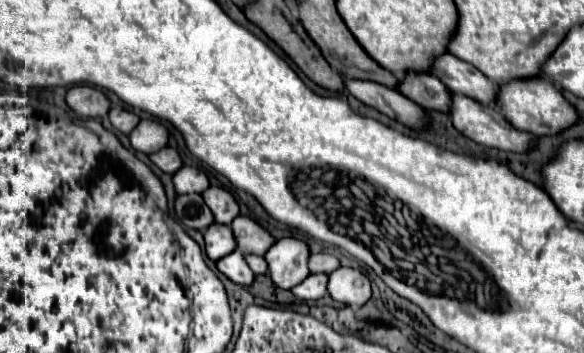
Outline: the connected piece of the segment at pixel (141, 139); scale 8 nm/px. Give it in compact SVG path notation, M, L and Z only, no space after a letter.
M146 118L130 132L130 144L138 152L154 154L168 144L168 136L170 134L162 124L158 124L156 120Z

